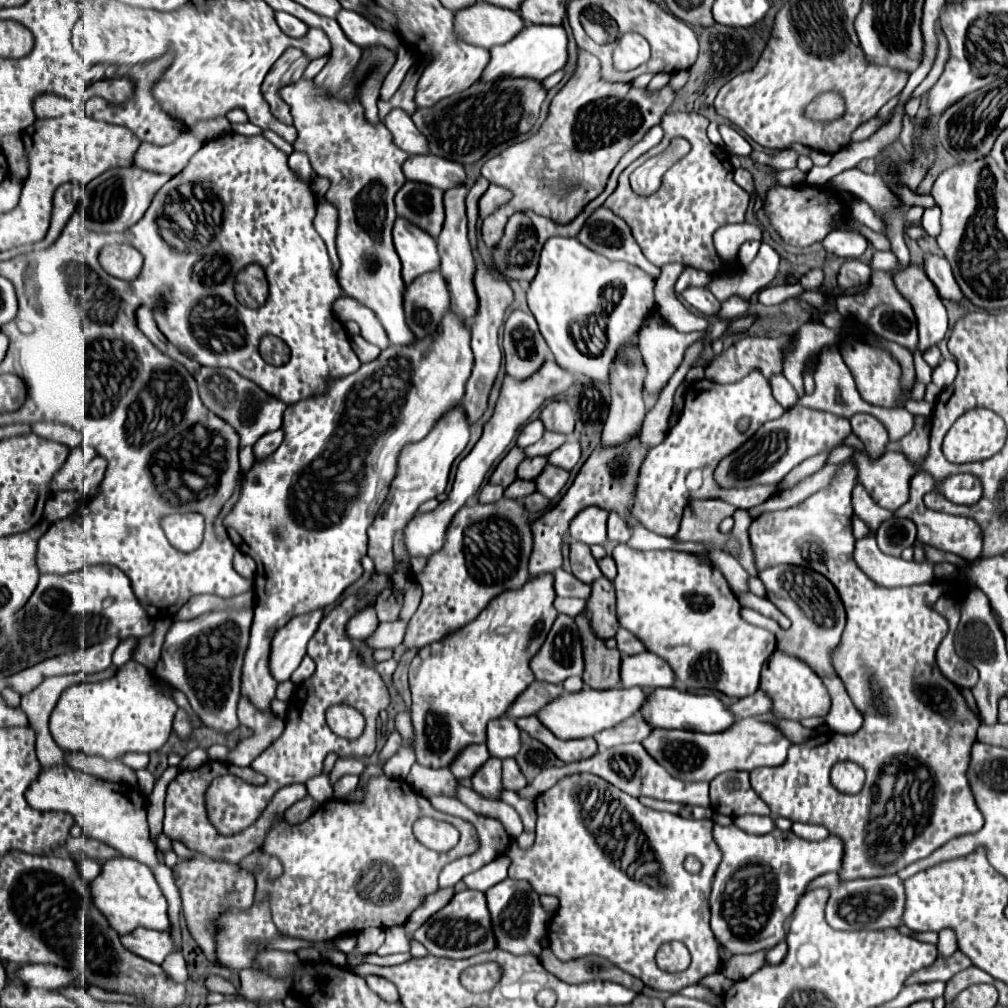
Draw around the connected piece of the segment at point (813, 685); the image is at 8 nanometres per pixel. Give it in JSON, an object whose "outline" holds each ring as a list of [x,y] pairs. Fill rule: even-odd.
{"outline":[[[775,651],[769,663],[763,667],[759,688],[771,698],[772,713],[779,719],[800,721],[805,717],[825,717],[831,707],[829,693],[823,681],[815,675],[815,671],[807,663],[799,661],[797,657],[779,651]]]}

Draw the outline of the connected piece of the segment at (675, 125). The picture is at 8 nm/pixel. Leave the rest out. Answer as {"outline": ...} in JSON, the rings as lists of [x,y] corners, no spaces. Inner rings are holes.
{"outline":[[[667,113],[661,121],[665,137],[657,147],[643,153],[621,173],[617,189],[603,203],[617,217],[631,225],[631,233],[641,247],[643,255],[657,267],[667,263],[683,263],[685,267],[695,267],[717,275],[723,269],[739,269],[737,259],[719,257],[713,245],[713,233],[729,223],[743,223],[747,211],[747,191],[733,181],[733,165],[729,163],[729,153],[713,145],[707,137],[707,117],[701,113]],[[673,137],[685,137],[691,143],[689,155],[677,161],[662,178],[661,187],[649,197],[637,195],[629,182],[635,167],[645,163],[649,157],[667,149]]]}

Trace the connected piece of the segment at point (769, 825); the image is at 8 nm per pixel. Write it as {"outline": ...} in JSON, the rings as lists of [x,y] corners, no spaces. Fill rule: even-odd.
{"outline":[[[743,815],[743,817],[735,817],[733,823],[753,835],[765,835],[769,831],[775,829],[775,823],[771,817],[761,817],[761,815]]]}

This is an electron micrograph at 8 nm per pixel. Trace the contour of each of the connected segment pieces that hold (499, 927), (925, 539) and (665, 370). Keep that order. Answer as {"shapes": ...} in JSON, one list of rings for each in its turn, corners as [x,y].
{"shapes":[[[[505,879],[497,885],[493,885],[489,891],[485,891],[487,897],[487,909],[491,913],[493,929],[495,929],[495,941],[497,949],[509,951],[509,953],[541,953],[539,939],[547,931],[549,915],[543,911],[539,903],[539,895],[531,889],[527,881],[515,881],[515,879]]],[[[925,471],[915,473],[915,477],[911,479],[911,497],[905,505],[901,505],[895,511],[895,515],[897,517],[907,517],[917,525],[917,529],[919,529],[917,539],[921,543],[927,543],[927,545],[931,545],[935,549],[941,549],[941,551],[955,553],[955,555],[959,555],[967,561],[979,559],[981,557],[981,545],[983,545],[983,535],[981,535],[979,525],[973,519],[967,519],[967,517],[955,517],[955,515],[947,515],[947,513],[941,513],[941,511],[927,509],[921,497],[925,493],[929,493],[933,487],[935,487],[935,479],[929,473],[925,473]]],[[[657,319],[643,325],[639,331],[639,349],[647,363],[645,389],[659,393],[681,365],[685,349],[708,334],[708,331],[679,333],[675,327]]]]}

